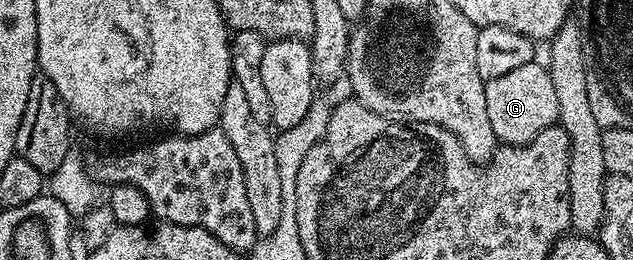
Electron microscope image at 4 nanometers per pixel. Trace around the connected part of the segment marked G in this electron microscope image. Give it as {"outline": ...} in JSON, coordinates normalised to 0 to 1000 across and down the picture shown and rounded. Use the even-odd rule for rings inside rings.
{"outline":[[[848,231],[828,242],[825,258],[810,262],[796,288],[768,312],[765,335],[765,385],[771,412],[771,458],[777,473],[782,531],[796,558],[833,558],[859,488],[872,488],[882,462],[878,412],[878,350],[874,346],[872,288],[861,246],[850,250]]]}

